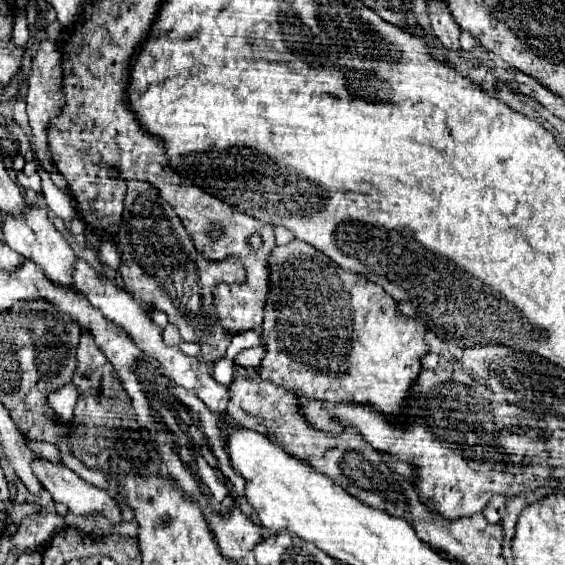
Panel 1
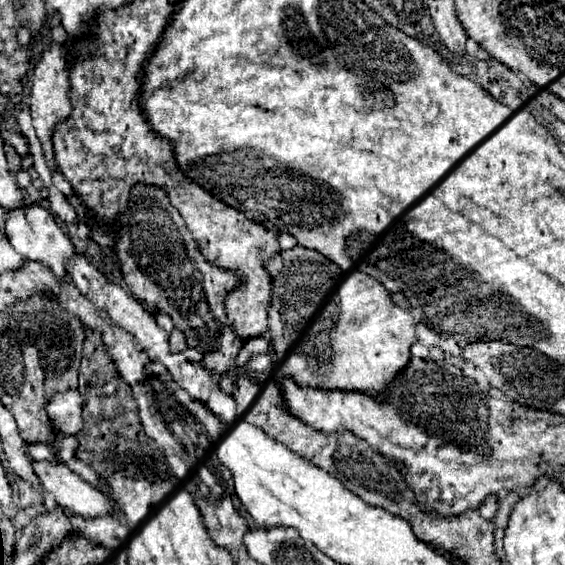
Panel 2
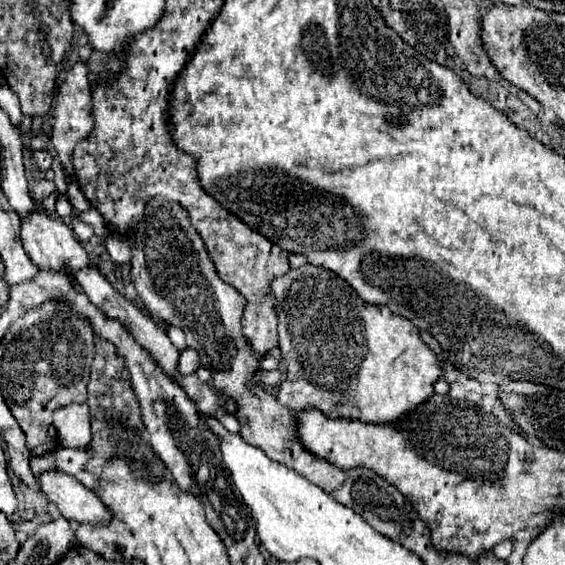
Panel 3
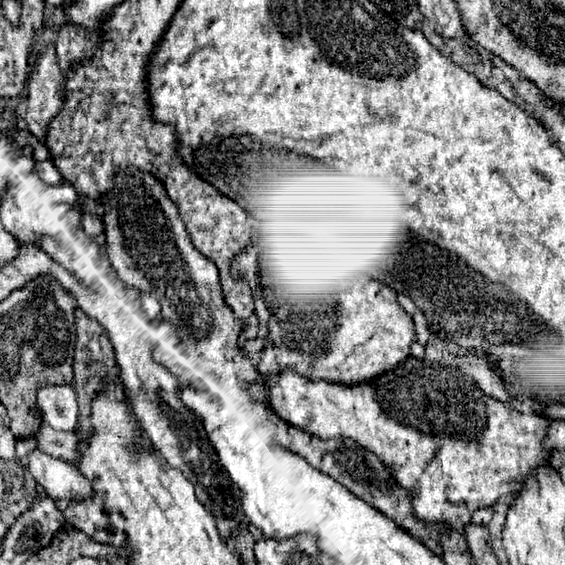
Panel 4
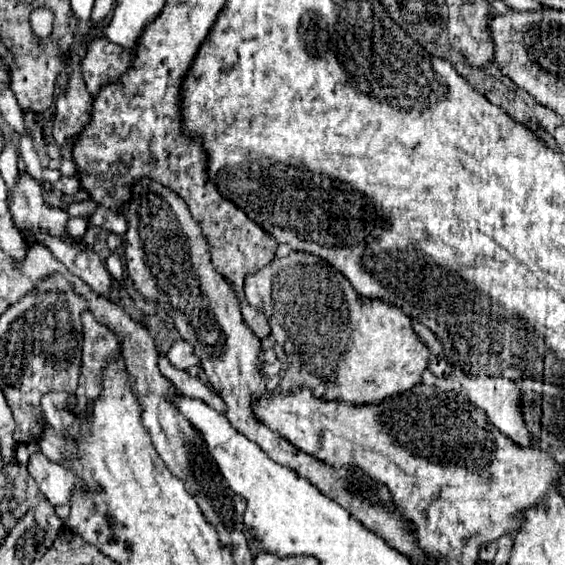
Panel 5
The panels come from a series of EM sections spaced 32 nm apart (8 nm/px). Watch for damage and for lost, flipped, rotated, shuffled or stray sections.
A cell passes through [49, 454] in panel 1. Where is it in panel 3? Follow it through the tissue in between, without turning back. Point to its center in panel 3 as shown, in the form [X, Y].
[45, 463]

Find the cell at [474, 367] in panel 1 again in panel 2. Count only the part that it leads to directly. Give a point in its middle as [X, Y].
[525, 376]

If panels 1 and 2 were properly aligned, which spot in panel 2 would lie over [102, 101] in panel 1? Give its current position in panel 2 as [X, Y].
[106, 105]

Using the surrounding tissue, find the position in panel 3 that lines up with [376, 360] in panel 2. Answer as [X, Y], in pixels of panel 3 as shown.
[402, 399]

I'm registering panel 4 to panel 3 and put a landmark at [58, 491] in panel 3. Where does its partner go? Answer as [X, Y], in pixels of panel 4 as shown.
[47, 475]

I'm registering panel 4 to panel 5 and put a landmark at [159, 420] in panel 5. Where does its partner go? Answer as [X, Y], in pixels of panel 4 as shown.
[152, 409]

